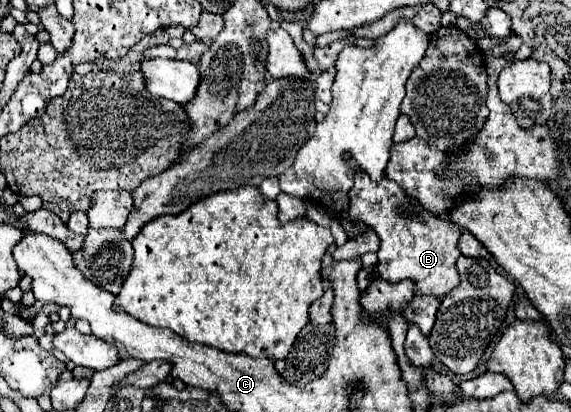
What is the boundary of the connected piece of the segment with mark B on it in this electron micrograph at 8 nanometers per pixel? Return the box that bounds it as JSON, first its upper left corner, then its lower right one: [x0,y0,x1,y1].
[349,171,463,297]

